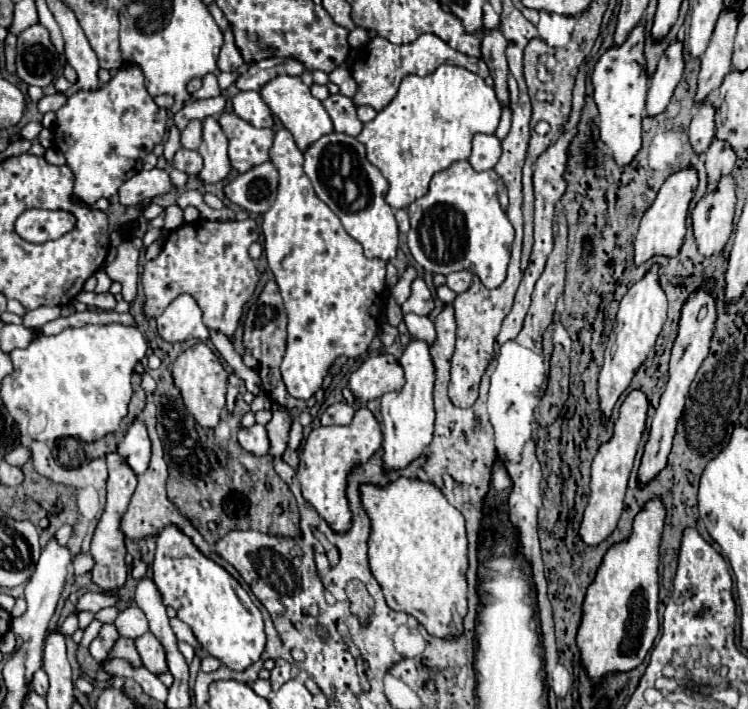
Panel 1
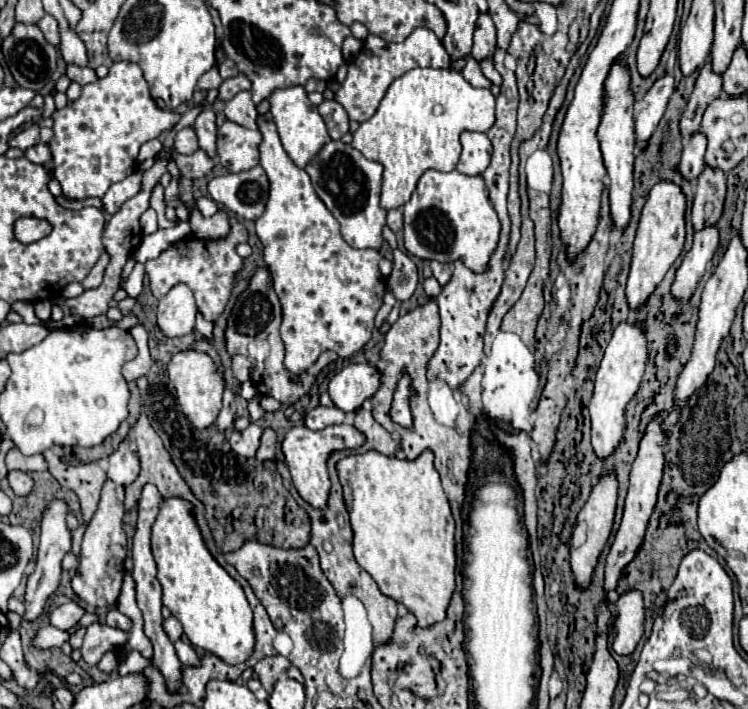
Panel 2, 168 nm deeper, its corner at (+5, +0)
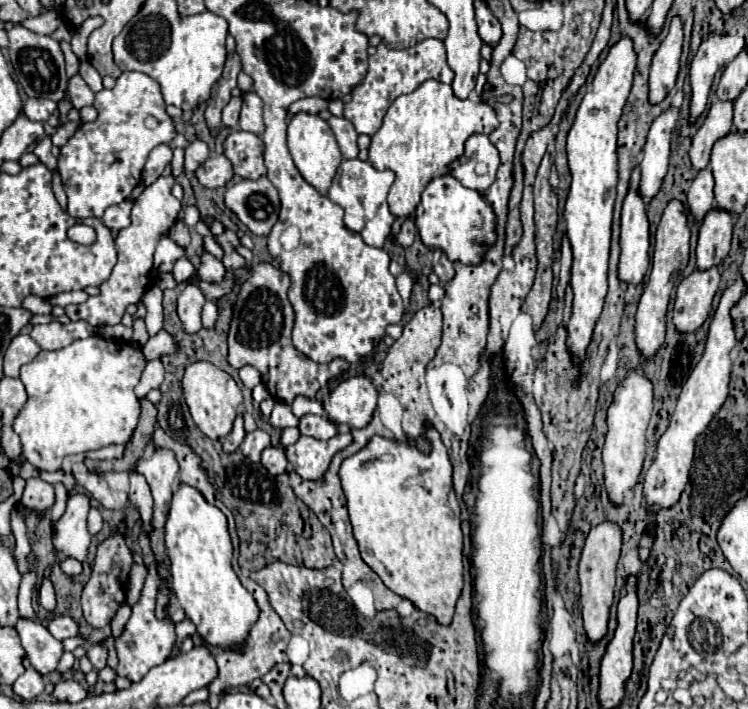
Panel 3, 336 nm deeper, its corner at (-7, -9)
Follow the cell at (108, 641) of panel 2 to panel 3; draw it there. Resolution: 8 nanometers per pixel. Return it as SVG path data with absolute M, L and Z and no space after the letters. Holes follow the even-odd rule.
M94 644L92 648L88 648L88 656L90 662L96 670L102 670L106 666L106 658L108 658L108 648L104 644Z

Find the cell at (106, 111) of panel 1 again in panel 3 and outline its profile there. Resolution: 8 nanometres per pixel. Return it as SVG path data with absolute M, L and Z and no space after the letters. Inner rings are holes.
M122 72L112 90L102 90L95 94L94 108L98 110L98 118L94 122L80 124L58 156L58 172L68 196L68 214L74 218L100 218L108 206L126 200L142 178L150 150L158 144L170 144L170 140L176 136L174 122L164 110L166 104L160 94L160 84L154 78L148 78L148 74Z

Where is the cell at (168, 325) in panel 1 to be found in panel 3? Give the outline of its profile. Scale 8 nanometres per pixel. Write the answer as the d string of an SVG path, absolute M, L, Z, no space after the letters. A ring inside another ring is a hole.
M186 284L186 288L178 296L178 316L186 334L196 334L202 330L200 312L204 302L206 302L204 294L194 284Z

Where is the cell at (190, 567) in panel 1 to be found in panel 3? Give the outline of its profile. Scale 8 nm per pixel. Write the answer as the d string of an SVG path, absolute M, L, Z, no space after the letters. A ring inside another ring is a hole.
M180 484L174 492L168 520L166 520L166 550L170 558L170 590L178 598L182 610L186 612L186 618L190 618L202 636L202 640L208 646L220 646L224 650L244 650L244 642L248 640L248 630L256 624L256 618L260 614L256 600L252 594L240 584L236 572L232 570L232 542L228 536L228 522L226 516L212 504L204 500L204 496L190 486Z

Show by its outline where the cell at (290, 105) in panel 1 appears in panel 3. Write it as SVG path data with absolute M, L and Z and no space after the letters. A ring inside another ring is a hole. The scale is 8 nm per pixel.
M306 112L294 114L290 124L288 124L288 150L292 154L296 168L302 174L302 178L308 184L312 184L318 192L326 194L330 188L330 182L338 170L338 164L342 162L338 142L334 138L328 122L322 120L318 114L306 114Z

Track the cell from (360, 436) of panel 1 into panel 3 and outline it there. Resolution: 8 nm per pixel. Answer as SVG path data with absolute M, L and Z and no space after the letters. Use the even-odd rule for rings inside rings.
M342 432L334 438L330 438L328 442L310 438L310 436L300 436L296 444L286 448L286 456L288 462L292 464L292 468L304 478L304 480L322 480L330 460L334 458L336 452L344 450L346 446L352 444L352 434L350 432Z

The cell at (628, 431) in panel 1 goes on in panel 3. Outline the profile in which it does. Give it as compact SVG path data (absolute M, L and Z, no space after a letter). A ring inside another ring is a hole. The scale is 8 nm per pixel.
M602 522L594 526L586 538L582 558L580 558L580 602L582 602L582 616L584 628L592 642L600 640L606 634L608 614L614 600L614 584L616 584L616 562L620 558L622 546L622 530L616 522Z

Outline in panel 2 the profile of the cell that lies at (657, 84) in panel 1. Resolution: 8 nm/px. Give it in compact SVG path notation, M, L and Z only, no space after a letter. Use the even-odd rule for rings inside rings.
M664 75L652 85L652 89L640 101L642 107L636 113L636 121L634 121L636 123L636 145L640 149L646 149L654 129L658 127L658 123L666 111L672 91L674 91L674 79L670 75Z

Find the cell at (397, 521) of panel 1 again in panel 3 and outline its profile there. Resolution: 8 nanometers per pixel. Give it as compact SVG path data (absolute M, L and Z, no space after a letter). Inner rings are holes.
M428 426L426 436L432 442L432 450L428 454L416 450L412 442L396 442L374 436L366 448L342 462L338 476L348 500L350 522L354 526L354 538L360 546L362 560L394 594L408 598L418 610L434 616L438 624L448 626L454 616L454 606L462 594L460 505L452 488L452 464L440 434ZM384 456L392 456L392 460L384 462Z

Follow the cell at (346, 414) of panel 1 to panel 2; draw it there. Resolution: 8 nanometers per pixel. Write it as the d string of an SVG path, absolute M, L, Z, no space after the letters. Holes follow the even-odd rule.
M316 407L304 415L304 427L308 429L324 429L328 425L336 425L344 421L344 411L336 407Z

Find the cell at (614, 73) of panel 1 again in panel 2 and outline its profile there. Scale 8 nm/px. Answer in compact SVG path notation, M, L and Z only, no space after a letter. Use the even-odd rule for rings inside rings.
M618 61L612 65L612 73L608 75L606 85L606 105L604 115L598 127L598 141L604 155L604 165L610 177L610 215L620 231L624 231L630 223L630 207L632 207L632 165L634 165L634 101L632 93L628 93L628 73L624 73L624 65Z

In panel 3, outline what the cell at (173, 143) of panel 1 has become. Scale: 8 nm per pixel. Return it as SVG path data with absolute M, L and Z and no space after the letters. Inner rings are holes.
M160 176L154 184L146 186L146 190L136 198L132 208L132 224L118 232L116 250L118 262L112 270L112 276L100 286L98 296L90 296L84 304L66 306L66 316L70 320L86 320L92 326L118 324L128 304L138 304L146 290L152 286L152 254L162 234L170 230L180 212L180 200L176 200L170 190L174 186L174 176Z

